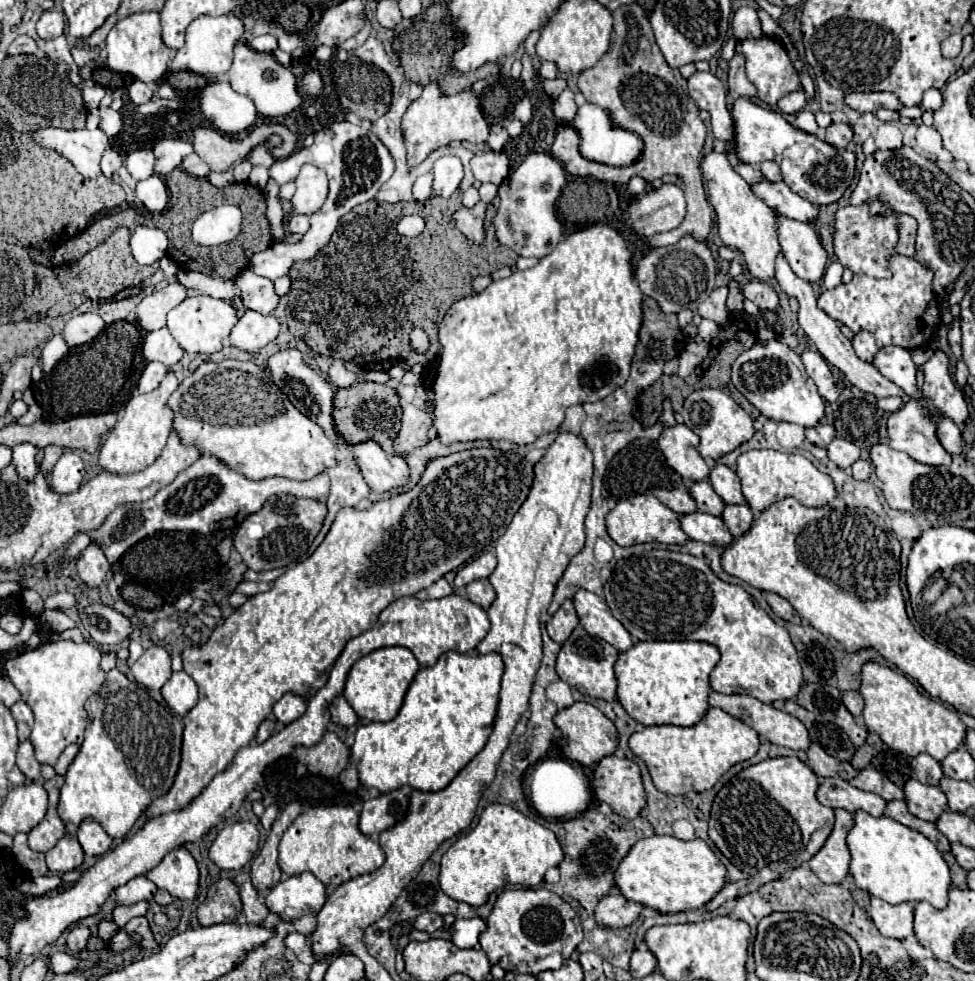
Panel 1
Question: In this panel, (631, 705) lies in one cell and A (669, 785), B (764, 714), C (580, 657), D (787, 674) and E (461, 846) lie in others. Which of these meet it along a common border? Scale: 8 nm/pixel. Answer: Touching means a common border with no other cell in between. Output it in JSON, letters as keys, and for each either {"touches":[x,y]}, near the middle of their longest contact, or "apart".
{"A":{"touches":[676,725]},"B":{"touches":[707,699]},"C":{"touches":[615,675]},"D":{"touches":[691,640]},"E":"apart"}

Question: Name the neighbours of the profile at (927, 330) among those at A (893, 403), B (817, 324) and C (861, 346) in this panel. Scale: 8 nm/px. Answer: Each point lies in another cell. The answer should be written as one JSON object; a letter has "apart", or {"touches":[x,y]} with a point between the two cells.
{"A":"apart","B":{"touches":[826,313]},"C":{"touches":[871,333]}}

